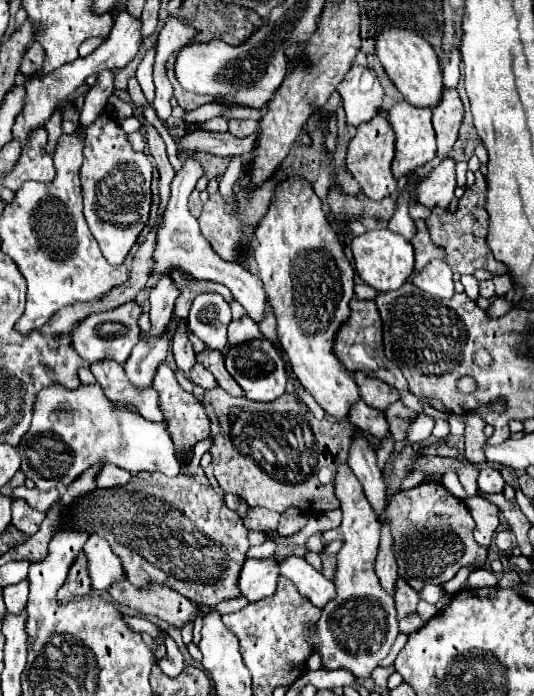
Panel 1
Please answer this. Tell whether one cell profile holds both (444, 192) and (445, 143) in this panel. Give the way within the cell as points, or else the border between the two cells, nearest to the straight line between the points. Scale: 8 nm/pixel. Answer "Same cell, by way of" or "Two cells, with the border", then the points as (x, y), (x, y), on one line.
Two cells, with the border (416, 183), (420, 182), (428, 173), (430, 173), (430, 171), (434, 170), (434, 167), (437, 167), (444, 159), (448, 158)

